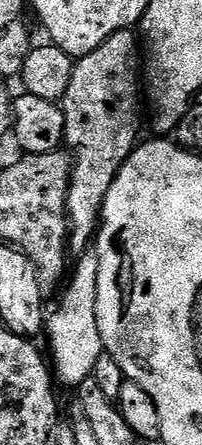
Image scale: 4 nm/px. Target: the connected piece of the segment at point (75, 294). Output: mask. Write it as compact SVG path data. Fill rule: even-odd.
M89 250L79 257L80 260L71 265L70 275L62 293L60 309L49 315L46 320L46 337L52 347L50 364L54 376L66 387L79 389L83 380L92 379L94 366L98 366L98 358L105 355L102 334L98 330L98 258L95 251Z

